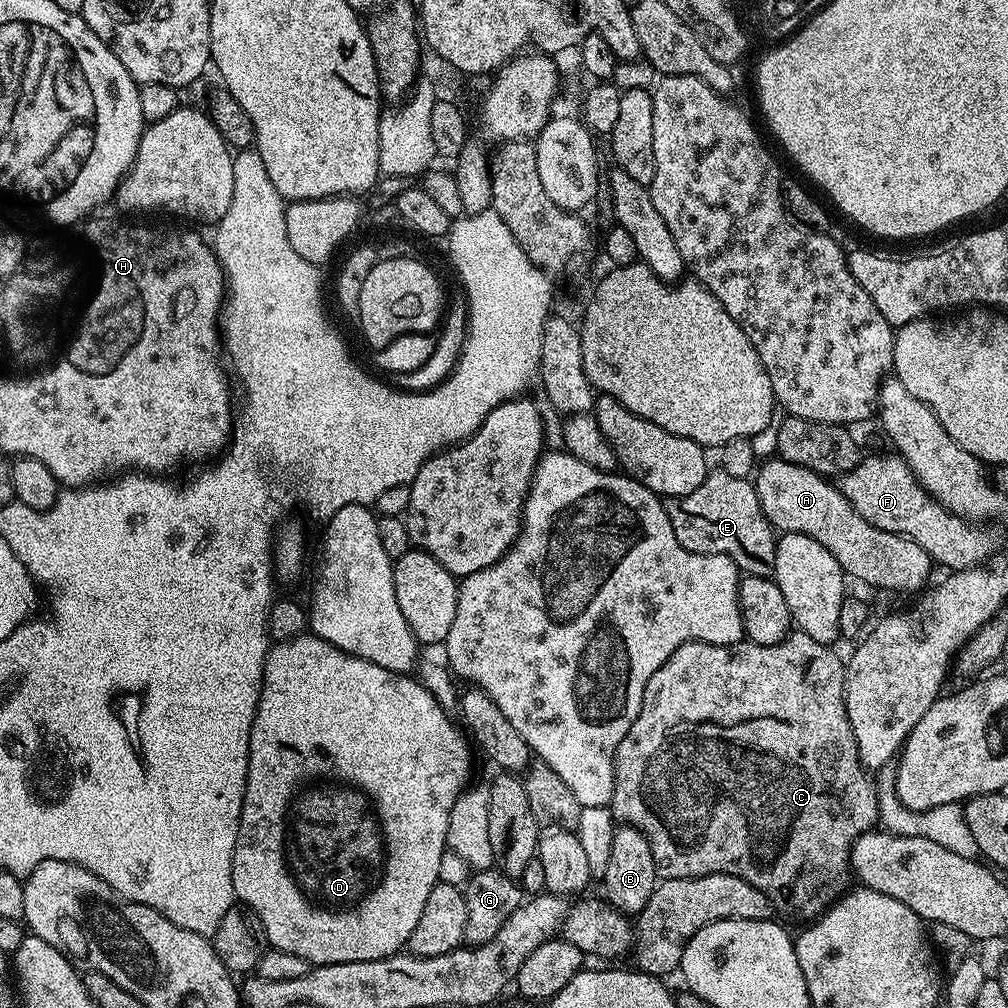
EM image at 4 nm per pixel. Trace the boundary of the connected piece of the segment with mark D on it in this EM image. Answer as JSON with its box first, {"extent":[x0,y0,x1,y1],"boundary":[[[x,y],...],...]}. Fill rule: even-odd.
{"extent":[232,634,469,965],"boundary":[[[311,634],[295,636],[290,641],[269,647],[268,657],[264,659],[264,685],[250,730],[247,795],[250,797],[251,807],[253,804],[254,807],[260,808],[264,804],[265,816],[261,820],[252,820],[249,824],[247,821],[240,825],[232,859],[232,891],[235,899],[246,906],[247,911],[258,921],[263,939],[268,939],[267,943],[271,947],[286,954],[298,954],[298,958],[307,960],[309,965],[366,962],[383,956],[397,955],[407,945],[414,926],[418,924],[422,906],[426,904],[430,890],[434,890],[438,883],[438,866],[446,849],[447,822],[451,808],[469,783],[469,741],[458,727],[457,721],[451,720],[452,716],[438,704],[430,690],[424,688],[419,679],[411,680],[412,678],[411,675],[391,672],[357,656],[351,656],[322,637]],[[332,776],[361,788],[372,799],[372,808],[339,808],[338,805],[332,804]],[[288,780],[292,784],[300,780],[301,786],[304,787],[300,792],[300,804],[304,809],[300,812],[300,825],[292,832],[293,840],[288,840],[283,824],[284,807],[288,804]]]}

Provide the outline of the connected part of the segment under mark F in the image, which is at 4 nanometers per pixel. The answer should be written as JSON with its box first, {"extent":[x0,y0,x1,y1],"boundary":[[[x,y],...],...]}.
{"extent":[838,454,1005,570],"boundary":[[[899,454],[892,456],[868,456],[863,457],[862,463],[854,466],[852,472],[839,477],[838,487],[840,493],[848,499],[850,506],[870,522],[870,526],[878,526],[878,530],[886,530],[890,534],[898,534],[918,542],[922,550],[926,550],[933,565],[944,567],[944,570],[959,570],[962,568],[974,568],[983,565],[990,557],[996,555],[1005,547],[1004,536],[999,527],[989,526],[987,523],[969,522],[962,516],[955,516],[946,506],[942,506],[928,493],[918,482],[918,478],[910,470],[910,466]]]}

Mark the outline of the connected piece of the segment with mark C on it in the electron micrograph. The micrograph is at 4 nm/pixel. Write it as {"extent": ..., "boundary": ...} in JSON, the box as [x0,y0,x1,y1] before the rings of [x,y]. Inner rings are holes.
{"extent":[610,630,879,922],"boundary":[[[799,630],[793,631],[785,640],[778,642],[774,646],[758,646],[751,642],[707,644],[701,640],[687,640],[685,644],[678,646],[674,650],[674,654],[670,654],[670,658],[666,658],[666,662],[662,666],[658,666],[658,670],[654,670],[650,682],[646,682],[644,687],[644,697],[642,698],[642,706],[640,707],[638,718],[630,726],[626,738],[622,738],[622,742],[616,748],[616,785],[612,791],[610,811],[613,820],[636,828],[648,839],[650,842],[650,854],[654,854],[656,871],[663,879],[694,878],[695,876],[709,876],[719,872],[730,874],[734,878],[742,878],[746,882],[750,882],[750,886],[758,886],[758,890],[762,890],[762,894],[766,894],[766,898],[770,898],[773,909],[779,915],[781,912],[782,915],[789,916],[792,920],[804,920],[803,922],[811,922],[823,916],[841,896],[849,891],[850,885],[848,883],[853,883],[854,880],[852,847],[863,832],[871,832],[877,827],[879,821],[879,799],[876,797],[876,786],[873,777],[870,775],[869,769],[865,768],[864,763],[860,760],[858,742],[854,738],[854,730],[850,726],[850,718],[846,714],[846,706],[844,705],[846,664],[842,656],[840,660],[839,654],[835,652],[836,650],[835,647],[822,642],[814,642],[814,638],[810,638],[805,632]]]}

